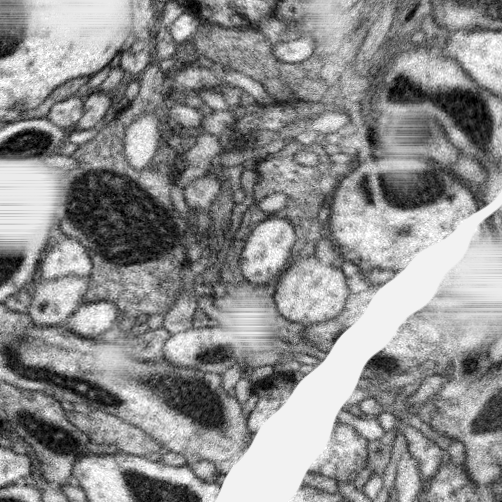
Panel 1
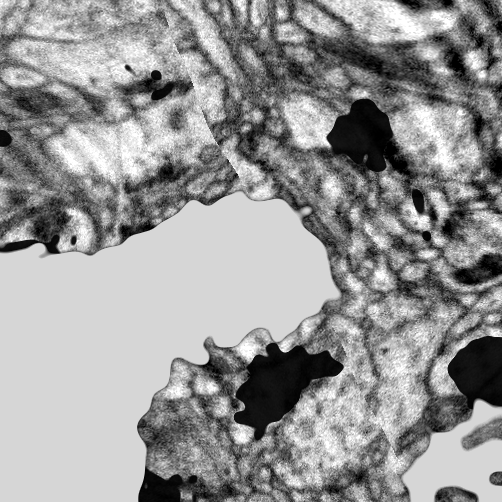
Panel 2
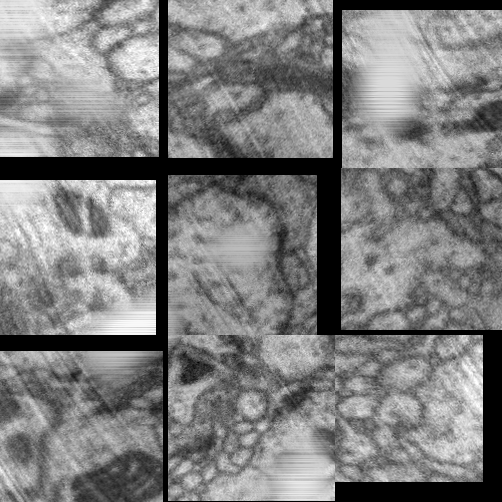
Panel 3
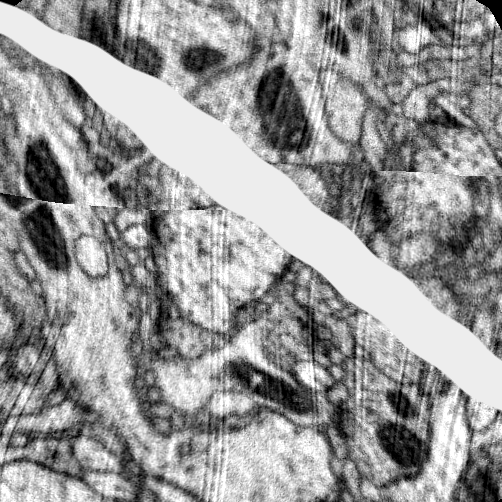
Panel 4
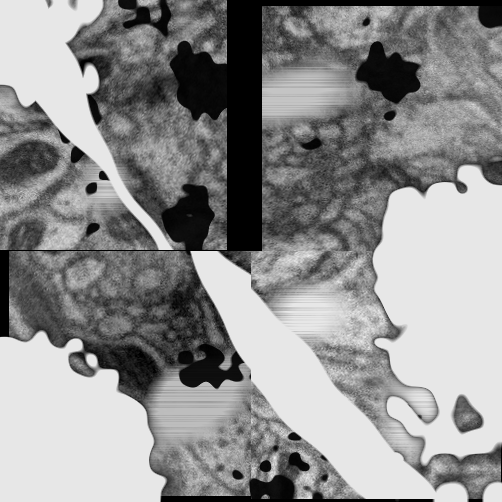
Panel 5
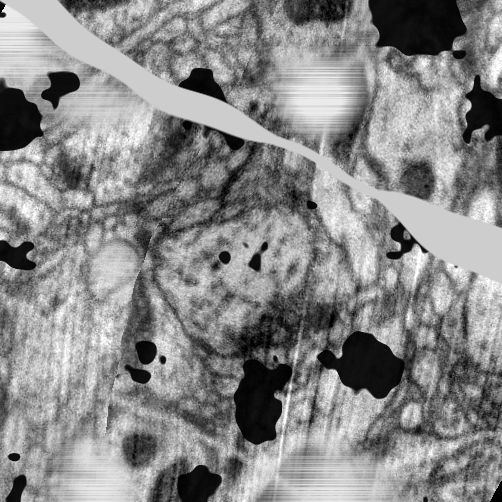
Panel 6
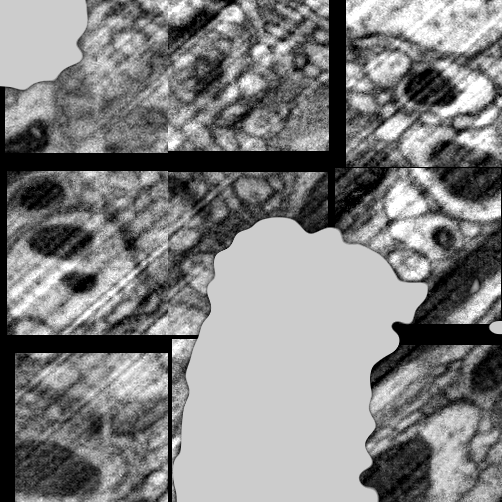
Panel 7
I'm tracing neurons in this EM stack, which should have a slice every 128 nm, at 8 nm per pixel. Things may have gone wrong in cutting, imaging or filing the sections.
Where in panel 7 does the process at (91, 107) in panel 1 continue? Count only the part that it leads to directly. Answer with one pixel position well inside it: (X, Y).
(352, 76)

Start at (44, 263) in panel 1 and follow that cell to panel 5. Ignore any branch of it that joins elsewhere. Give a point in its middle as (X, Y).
(72, 201)

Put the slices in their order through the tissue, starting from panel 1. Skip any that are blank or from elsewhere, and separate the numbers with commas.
1, 7, 5, 6, 4, 3, 2

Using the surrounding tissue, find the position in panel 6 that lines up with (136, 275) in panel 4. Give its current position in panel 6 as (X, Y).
(297, 362)

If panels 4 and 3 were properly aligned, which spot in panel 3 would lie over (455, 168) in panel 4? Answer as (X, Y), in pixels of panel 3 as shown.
(454, 409)

